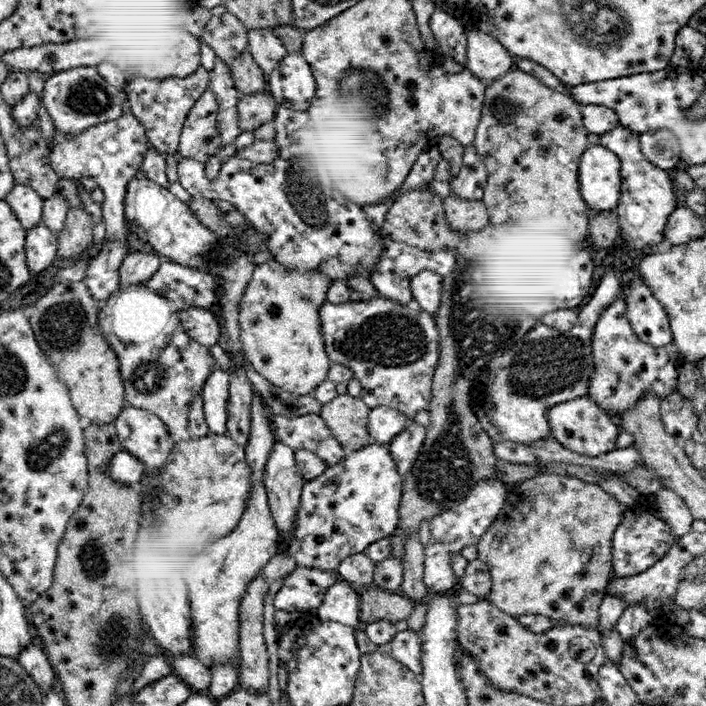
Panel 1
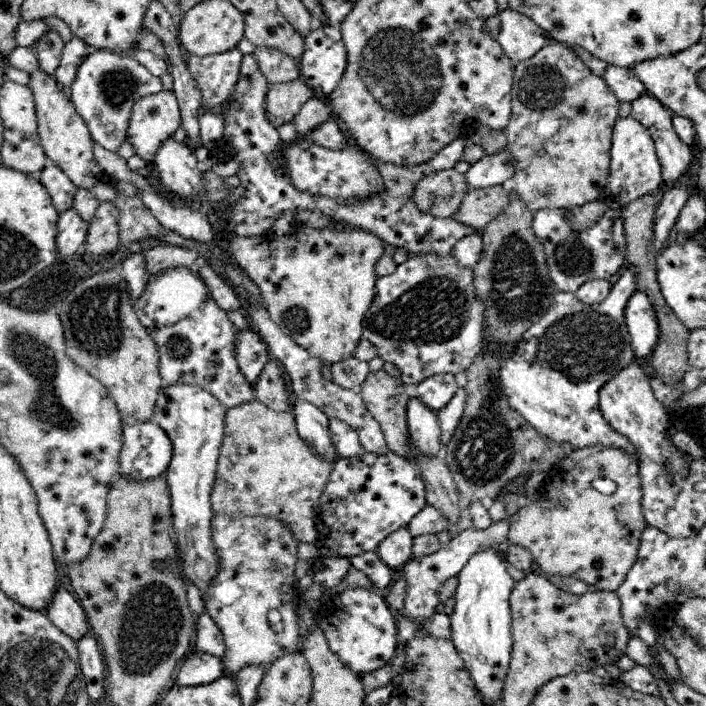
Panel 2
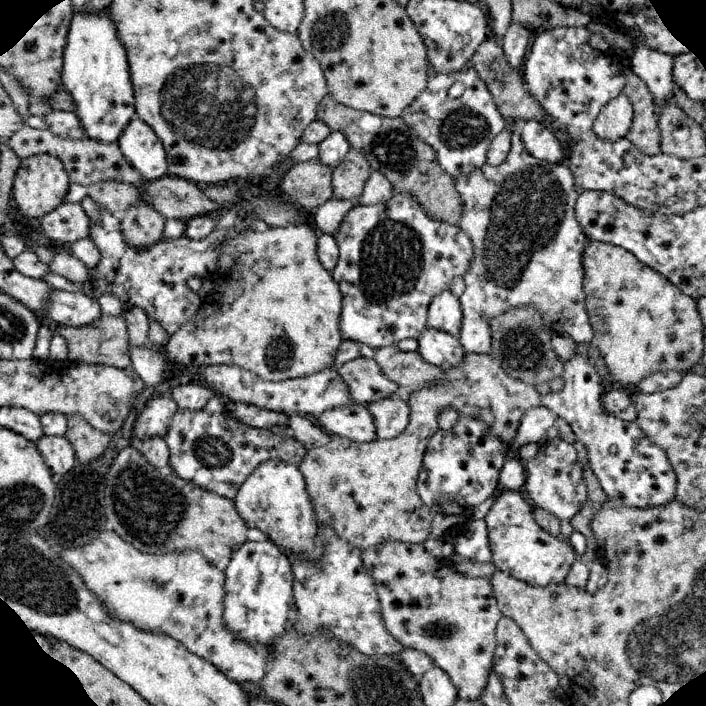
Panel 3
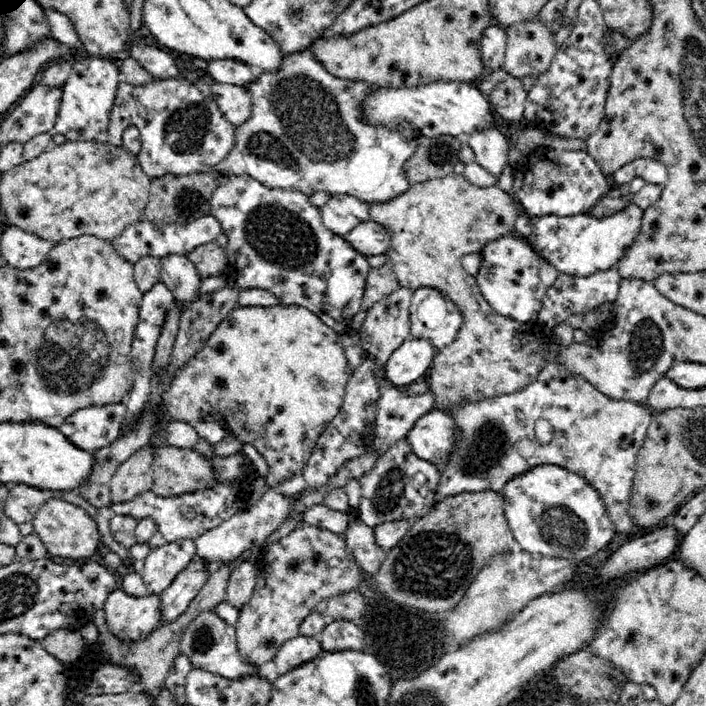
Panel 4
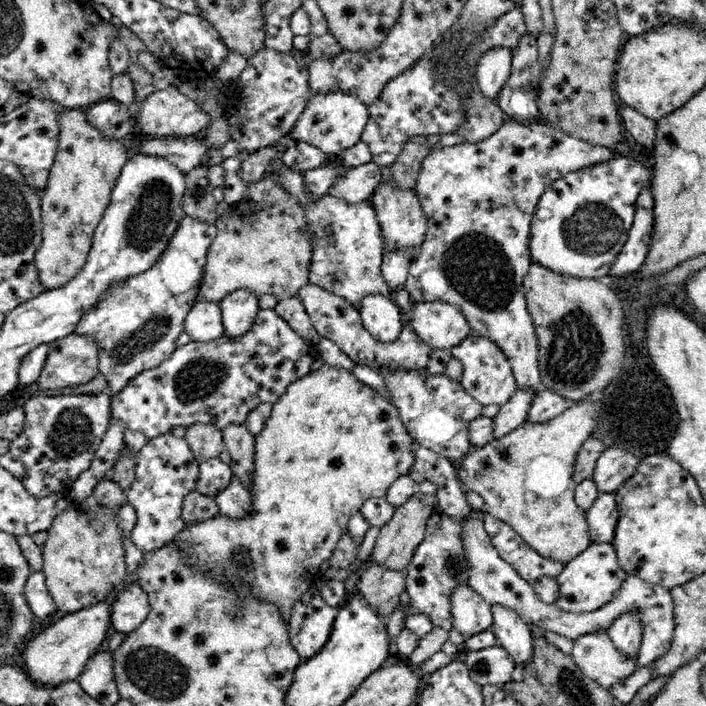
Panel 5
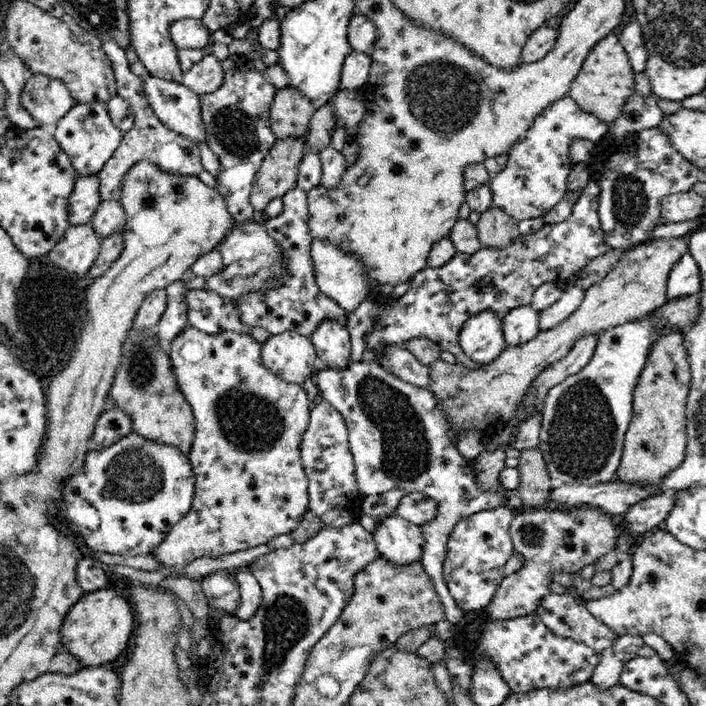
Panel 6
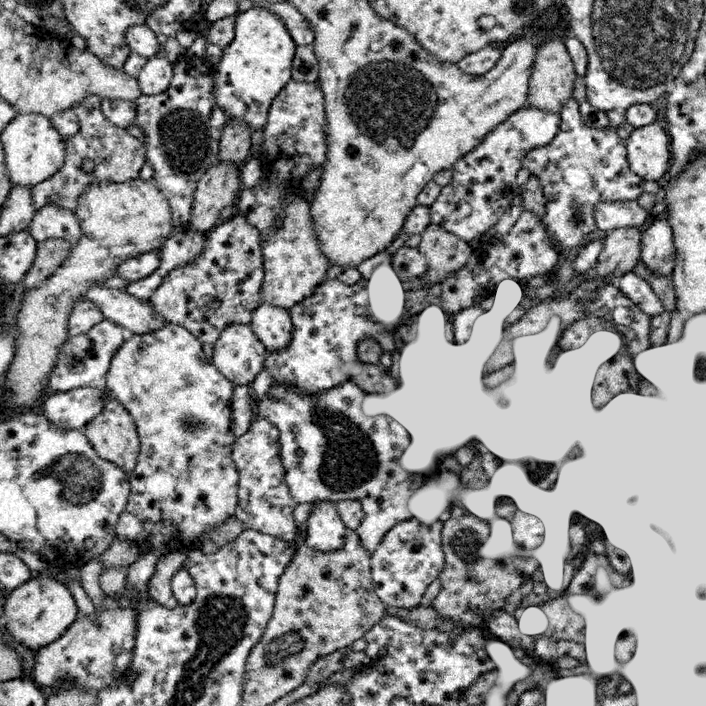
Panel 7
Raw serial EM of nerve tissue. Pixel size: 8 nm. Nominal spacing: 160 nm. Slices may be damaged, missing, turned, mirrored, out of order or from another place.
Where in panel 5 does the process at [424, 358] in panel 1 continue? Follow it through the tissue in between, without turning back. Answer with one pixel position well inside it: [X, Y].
[214, 381]

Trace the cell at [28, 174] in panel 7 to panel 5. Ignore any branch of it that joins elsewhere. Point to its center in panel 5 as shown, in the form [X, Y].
[588, 581]

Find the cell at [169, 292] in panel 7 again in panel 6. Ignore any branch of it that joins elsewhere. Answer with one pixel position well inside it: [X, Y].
[299, 305]

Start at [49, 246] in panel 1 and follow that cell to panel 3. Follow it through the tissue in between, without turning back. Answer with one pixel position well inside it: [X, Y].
[58, 451]

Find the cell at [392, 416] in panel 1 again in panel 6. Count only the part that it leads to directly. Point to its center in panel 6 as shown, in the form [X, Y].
[521, 324]

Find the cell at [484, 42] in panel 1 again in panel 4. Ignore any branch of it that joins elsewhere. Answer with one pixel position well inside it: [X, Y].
[21, 247]

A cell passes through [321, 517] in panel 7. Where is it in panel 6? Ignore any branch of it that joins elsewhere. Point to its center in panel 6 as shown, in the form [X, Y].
[398, 540]

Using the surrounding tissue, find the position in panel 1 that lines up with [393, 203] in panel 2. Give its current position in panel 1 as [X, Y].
[357, 228]

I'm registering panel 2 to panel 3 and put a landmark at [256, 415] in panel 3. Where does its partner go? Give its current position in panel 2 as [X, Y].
[239, 338]

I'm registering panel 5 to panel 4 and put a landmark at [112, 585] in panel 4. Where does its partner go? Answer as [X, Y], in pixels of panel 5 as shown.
[464, 668]

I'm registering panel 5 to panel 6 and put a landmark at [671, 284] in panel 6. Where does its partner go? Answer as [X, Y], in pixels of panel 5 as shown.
[37, 355]

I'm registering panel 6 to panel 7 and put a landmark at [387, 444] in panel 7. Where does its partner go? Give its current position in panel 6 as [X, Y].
[448, 435]

